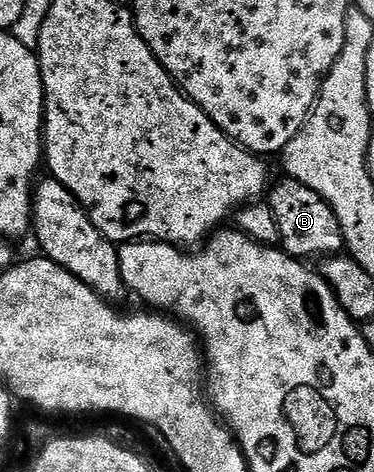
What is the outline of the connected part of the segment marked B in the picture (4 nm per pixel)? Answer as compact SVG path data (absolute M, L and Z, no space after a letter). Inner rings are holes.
M282 177L268 191L268 206L276 217L276 225L280 225L280 247L287 255L296 259L309 260L309 255L329 257L339 254L345 248L346 242L340 229L340 221L331 209L330 203L320 197L308 185L289 177Z

